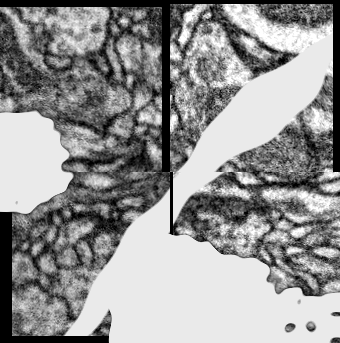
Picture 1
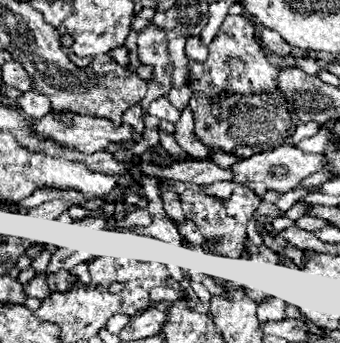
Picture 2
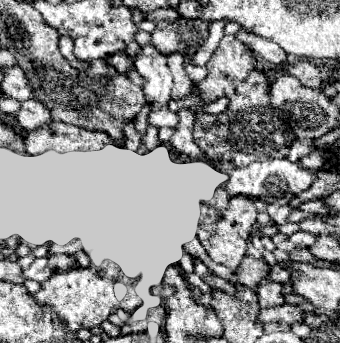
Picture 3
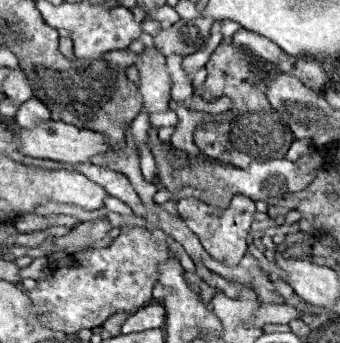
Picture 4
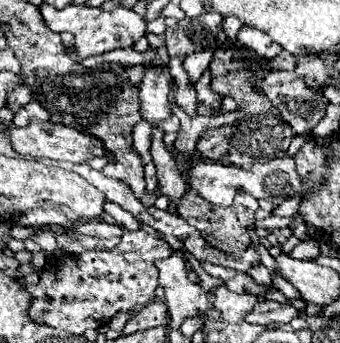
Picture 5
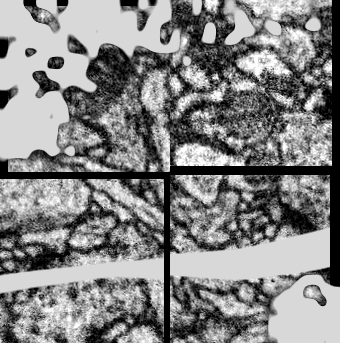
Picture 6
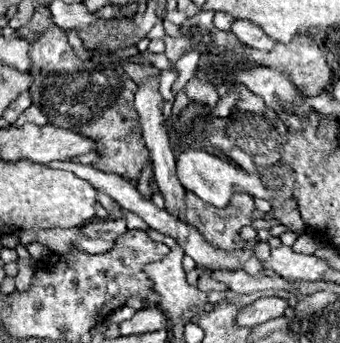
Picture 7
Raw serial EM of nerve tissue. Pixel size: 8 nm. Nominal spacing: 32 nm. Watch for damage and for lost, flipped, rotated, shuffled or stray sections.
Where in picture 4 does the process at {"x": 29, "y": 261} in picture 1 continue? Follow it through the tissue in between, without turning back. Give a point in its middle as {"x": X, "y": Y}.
{"x": 4, "y": 269}

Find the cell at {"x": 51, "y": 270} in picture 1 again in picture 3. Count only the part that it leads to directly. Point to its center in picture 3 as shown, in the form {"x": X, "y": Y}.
{"x": 40, "y": 271}

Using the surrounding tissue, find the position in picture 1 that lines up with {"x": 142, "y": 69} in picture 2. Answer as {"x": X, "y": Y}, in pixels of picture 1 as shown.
{"x": 125, "y": 78}

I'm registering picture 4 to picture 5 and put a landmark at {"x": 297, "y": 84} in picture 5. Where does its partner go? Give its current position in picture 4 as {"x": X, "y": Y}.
{"x": 296, "y": 87}

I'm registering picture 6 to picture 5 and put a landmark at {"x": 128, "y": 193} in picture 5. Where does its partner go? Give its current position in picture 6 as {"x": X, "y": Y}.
{"x": 117, "y": 183}

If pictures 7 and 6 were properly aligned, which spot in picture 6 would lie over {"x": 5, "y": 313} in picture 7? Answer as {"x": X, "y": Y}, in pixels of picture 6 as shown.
{"x": 3, "y": 322}

